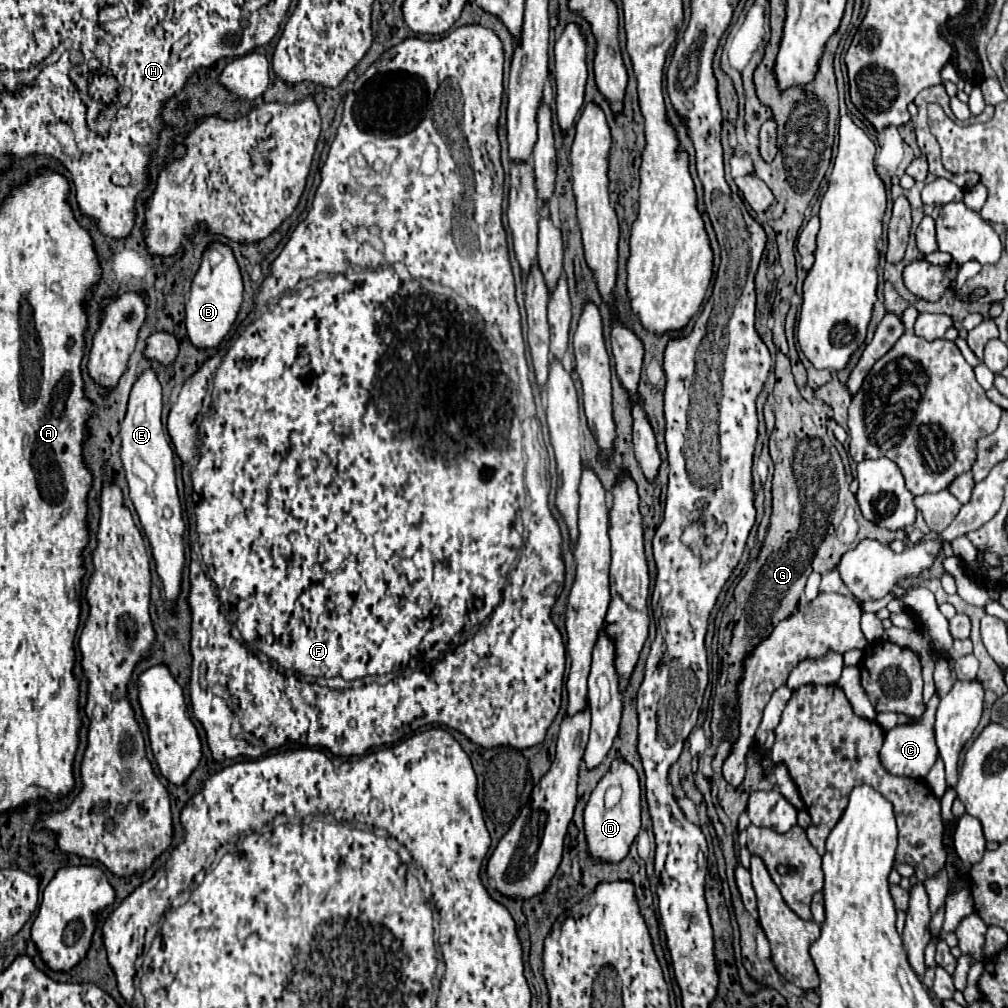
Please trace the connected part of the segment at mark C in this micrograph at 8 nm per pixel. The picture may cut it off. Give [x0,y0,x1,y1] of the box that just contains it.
[881,694,939,778]

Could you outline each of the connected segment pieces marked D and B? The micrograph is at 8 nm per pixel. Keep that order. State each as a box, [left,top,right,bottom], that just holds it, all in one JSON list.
[[585,758,641,862],[187,242,243,348]]

